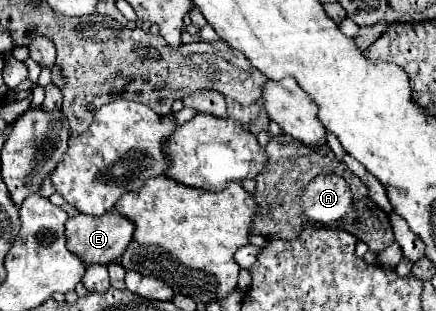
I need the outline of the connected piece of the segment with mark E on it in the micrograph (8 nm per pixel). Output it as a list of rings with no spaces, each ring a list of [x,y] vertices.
[[[115,210],[109,214],[103,214],[101,218],[95,218],[89,214],[77,214],[67,220],[65,232],[69,240],[69,250],[77,252],[87,264],[93,264],[93,262],[109,264],[117,260],[133,240],[133,222],[129,222],[129,218],[125,218],[123,214],[117,214]]]

